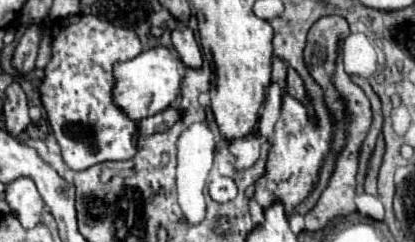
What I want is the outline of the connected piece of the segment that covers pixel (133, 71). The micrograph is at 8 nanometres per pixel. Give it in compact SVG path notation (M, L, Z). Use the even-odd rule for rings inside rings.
M162 45L152 47L132 61L116 63L116 87L114 87L116 105L124 107L124 111L128 111L128 115L132 115L132 119L136 121L166 111L176 99L180 99L182 77L184 77L182 61Z

